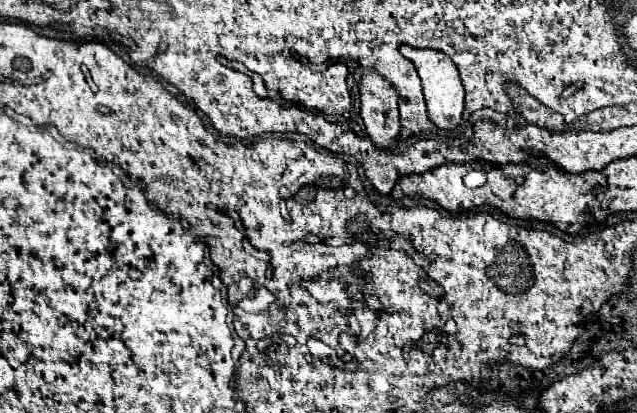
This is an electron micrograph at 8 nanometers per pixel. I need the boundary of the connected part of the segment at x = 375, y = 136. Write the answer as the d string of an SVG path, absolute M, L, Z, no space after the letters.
M370 69L364 71L360 81L360 103L360 117L372 143L378 149L392 148L401 129L396 91Z

